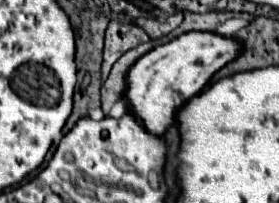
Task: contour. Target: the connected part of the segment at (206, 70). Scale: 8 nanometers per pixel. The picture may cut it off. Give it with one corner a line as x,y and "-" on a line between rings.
184,33
170,43
158,45
144,53
126,75
124,97
128,99
128,111
140,119
140,123
152,133
162,135
172,123
176,111
194,95
198,95
212,75
238,55
240,47
234,39
214,33

